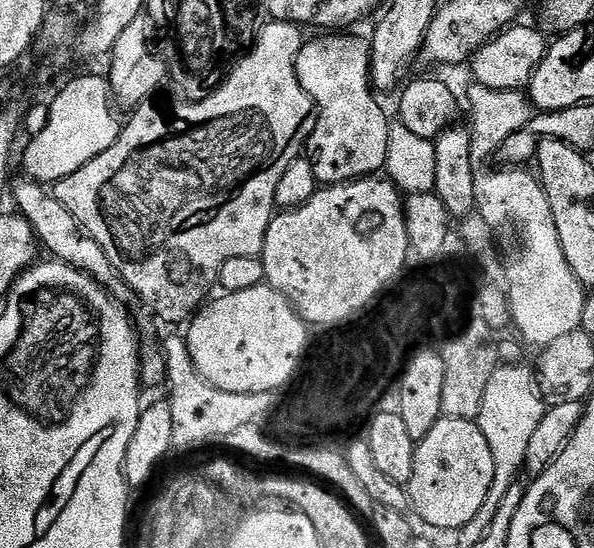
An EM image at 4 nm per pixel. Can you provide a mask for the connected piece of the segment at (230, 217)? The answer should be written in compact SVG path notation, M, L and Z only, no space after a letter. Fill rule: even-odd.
M273 19L265 23L259 29L256 43L252 45L250 51L241 56L238 63L221 79L218 87L211 89L207 94L193 99L192 104L184 104L181 108L176 108L169 114L168 132L172 136L160 136L157 140L151 140L148 137L148 116L144 110L136 110L131 113L132 116L121 127L120 137L98 158L86 162L82 170L74 170L66 178L56 181L54 185L54 195L60 199L62 206L74 214L80 227L93 236L106 250L106 258L116 267L120 273L120 279L128 285L133 293L137 292L162 319L168 324L180 324L191 321L196 315L198 309L209 299L208 291L217 287L220 279L220 271L230 258L244 258L246 256L260 256L264 250L264 239L266 230L270 226L274 215L274 209L277 207L275 200L275 191L278 187L279 179L286 173L286 168L301 155L309 137L310 121L314 116L314 105L310 94L302 88L298 80L298 74L295 73L295 60L298 58L299 50L303 47L306 36L300 32L301 25L292 23L288 20Z

